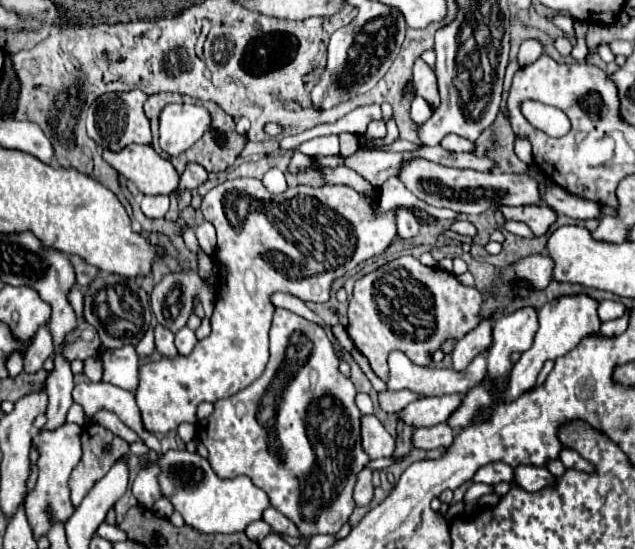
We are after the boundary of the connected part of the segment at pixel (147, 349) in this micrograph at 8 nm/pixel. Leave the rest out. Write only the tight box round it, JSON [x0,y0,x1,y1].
[136,326,154,358]

